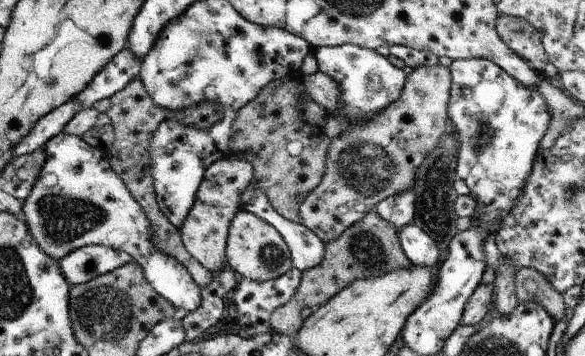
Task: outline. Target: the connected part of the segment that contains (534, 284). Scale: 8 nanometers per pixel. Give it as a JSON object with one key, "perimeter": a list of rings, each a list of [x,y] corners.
{"perimeter":[[[520,267],[514,275],[514,287],[518,302],[540,303],[548,314],[559,321],[567,308],[563,293],[554,290],[550,281],[532,267]]]}

